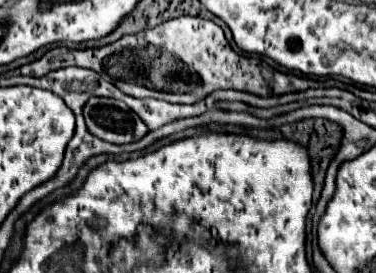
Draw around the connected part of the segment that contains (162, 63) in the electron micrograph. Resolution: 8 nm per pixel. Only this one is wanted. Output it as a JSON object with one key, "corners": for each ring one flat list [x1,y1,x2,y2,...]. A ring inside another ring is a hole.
{"corners":[[177,17,161,23,155,29,125,35,123,39,97,47,97,49,67,49,55,47,47,51,39,61,31,63,31,75,41,77,59,67,85,67,99,73,105,81,111,81,117,89,131,97,155,97,169,103,197,103,211,95,217,89,237,89,247,91,259,97,283,95,293,91,305,91,315,87,315,81,301,79,297,75,283,75,273,71,271,87,267,83,265,71,271,71,269,65,259,57,245,57,235,53,219,25,201,17],[185,67,189,71,185,71]]}

